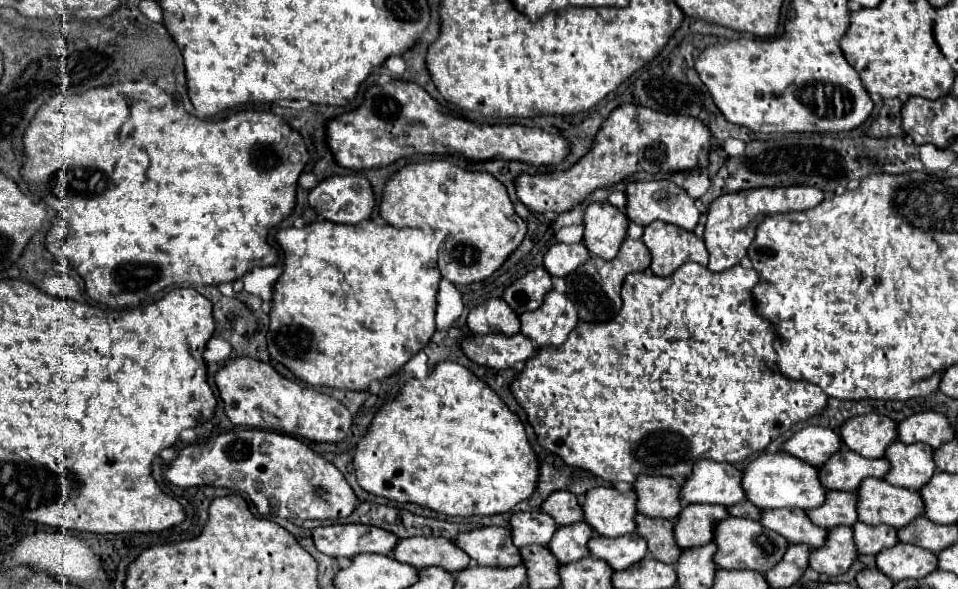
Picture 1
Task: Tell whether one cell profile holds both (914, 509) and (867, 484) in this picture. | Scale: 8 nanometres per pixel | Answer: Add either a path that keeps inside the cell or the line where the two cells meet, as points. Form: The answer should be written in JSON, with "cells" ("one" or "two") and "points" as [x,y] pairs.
{"cells":"one","points":[[904,497]]}

